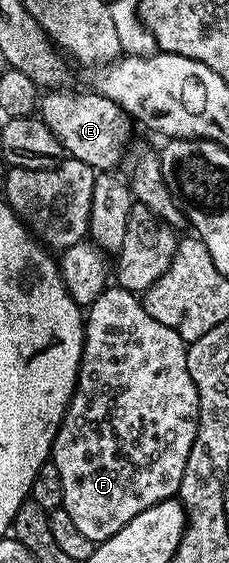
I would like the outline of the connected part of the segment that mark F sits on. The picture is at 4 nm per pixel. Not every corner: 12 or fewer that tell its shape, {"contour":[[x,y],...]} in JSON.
{"contour":[[110,286],[88,305],[51,462],[87,538],[180,493],[187,344]]}

